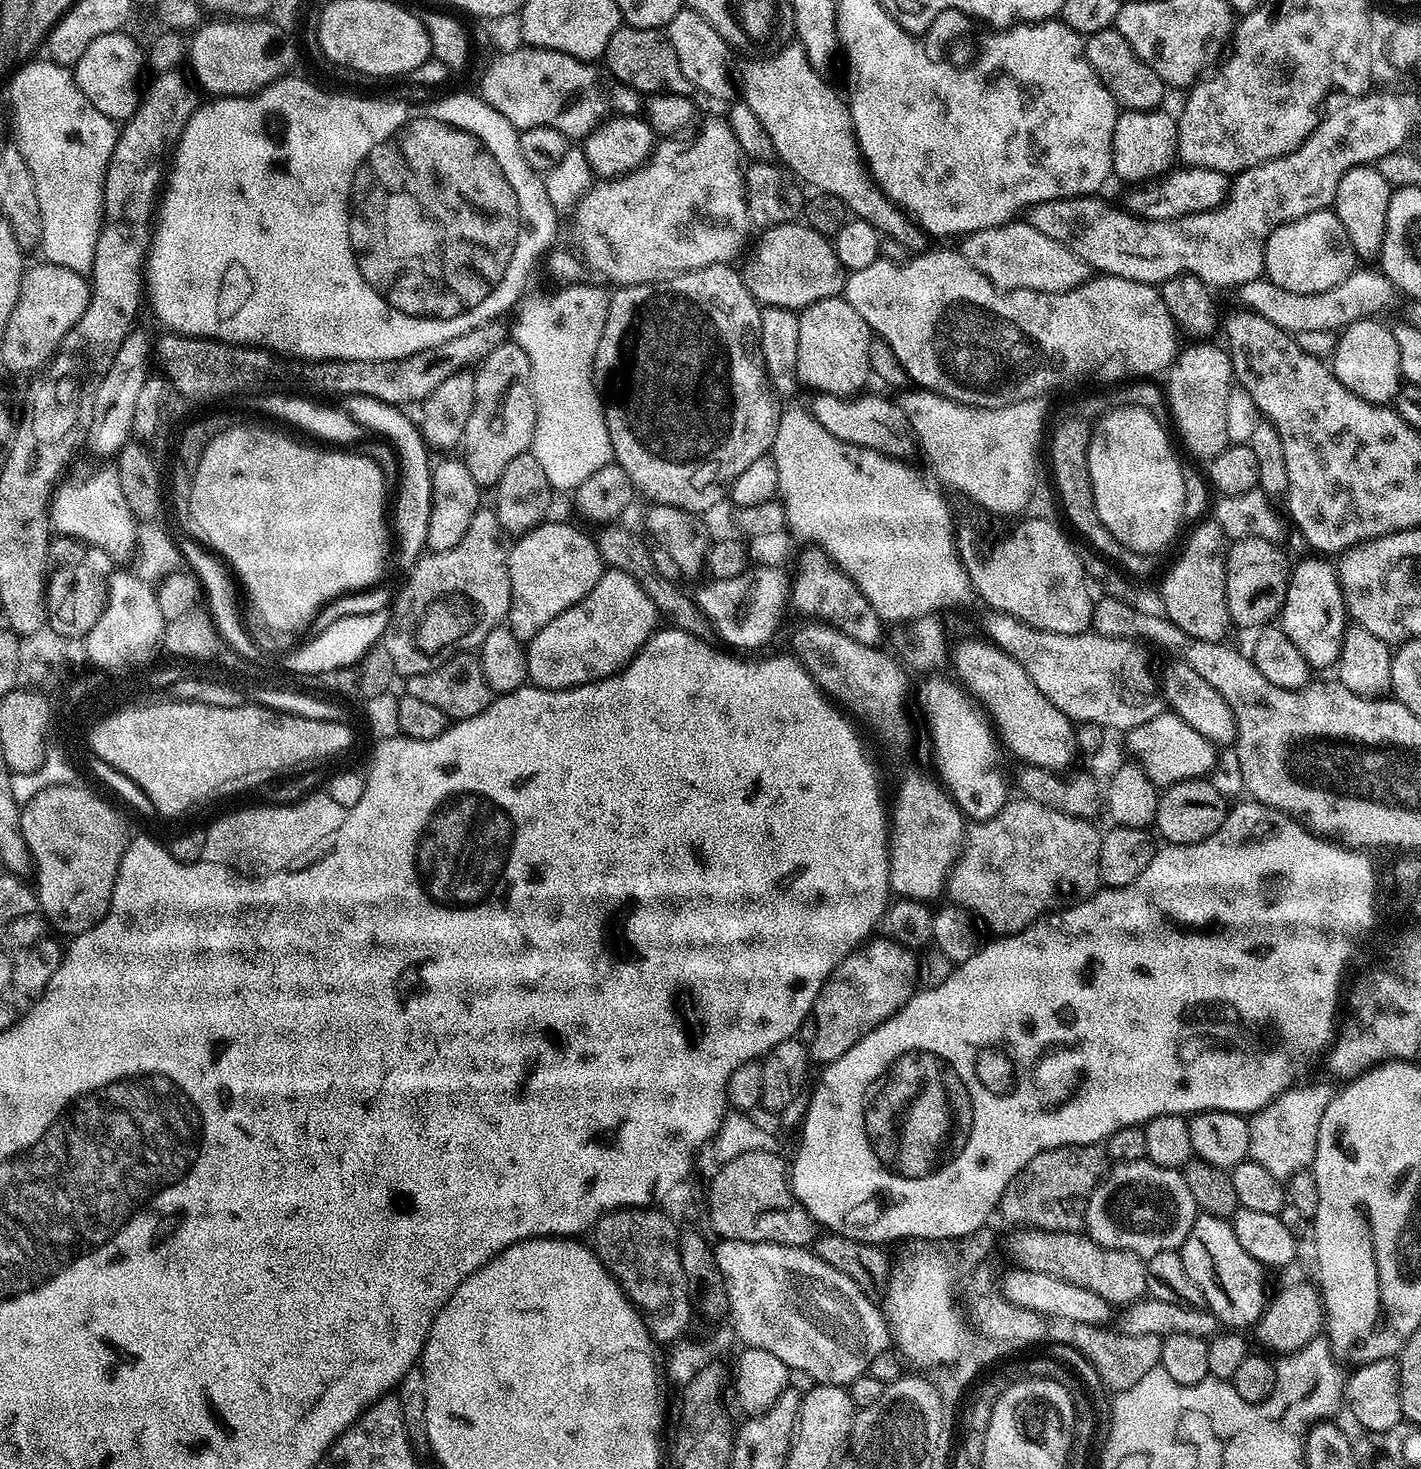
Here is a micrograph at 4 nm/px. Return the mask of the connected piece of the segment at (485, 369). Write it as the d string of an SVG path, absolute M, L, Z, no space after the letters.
M506 342L498 346L475 369L474 410L470 422L466 422L462 441L462 459L470 478L481 489L488 490L502 478L502 470L518 458L518 454L529 451L536 425L536 400L532 396L530 360L522 346Z

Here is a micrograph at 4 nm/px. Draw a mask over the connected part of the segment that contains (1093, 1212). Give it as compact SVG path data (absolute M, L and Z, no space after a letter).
M1146 1158L1129 1164L1116 1164L1100 1181L1088 1200L1084 1215L1087 1235L1104 1248L1121 1248L1145 1258L1163 1252L1174 1252L1190 1234L1198 1215L1198 1205L1179 1168L1163 1168Z

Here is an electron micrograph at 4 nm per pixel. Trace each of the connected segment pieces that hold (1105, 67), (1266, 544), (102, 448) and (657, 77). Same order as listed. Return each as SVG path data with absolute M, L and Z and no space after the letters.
M1115 27L1095 32L1087 37L1084 42L1084 56L1121 109L1150 112L1163 105L1160 103L1164 100L1164 92L1166 93L1164 80L1158 78L1158 74L1154 74L1149 64L1138 58L1130 42L1126 42L1126 38L1122 38L1122 34L1116 31Z
M1246 538L1228 544L1226 556L1226 602L1233 625L1260 630L1271 625L1284 608L1290 563L1279 543Z
M139 330L129 332L122 346L118 346L118 354L114 354L114 362L110 362L110 370L106 372L98 388L93 421L90 422L86 437L86 447L94 455L115 458L119 456L124 445L129 443L133 435L134 402L138 402L138 394L150 375L148 356L150 360L150 340L148 344L147 338Z
M621 26L610 38L602 57L602 64L611 72L613 78L621 80L641 94L672 93L687 96L694 88L690 79L682 74L681 63L678 62L674 46L667 35L654 28Z

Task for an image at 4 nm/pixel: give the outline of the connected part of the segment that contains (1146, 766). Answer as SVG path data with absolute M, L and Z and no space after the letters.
M1161 711L1150 722L1142 722L1142 726L1131 728L1126 734L1128 752L1141 771L1148 776L1149 782L1157 789L1169 788L1183 780L1198 780L1207 777L1216 764L1217 745L1210 743L1194 726L1186 726L1182 718L1171 711Z

